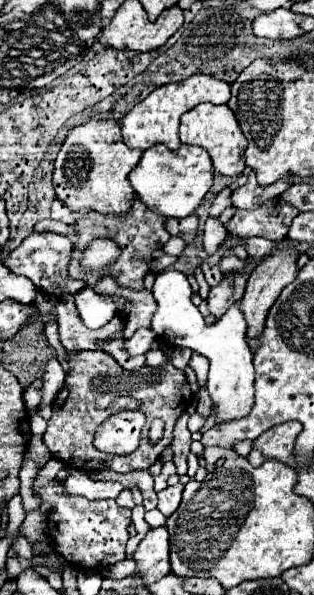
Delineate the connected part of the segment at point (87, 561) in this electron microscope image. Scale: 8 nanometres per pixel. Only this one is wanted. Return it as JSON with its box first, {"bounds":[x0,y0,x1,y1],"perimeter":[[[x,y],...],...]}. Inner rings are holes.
{"bounds":[40,481,130,569],"perimeter":[[[50,481],[40,489],[40,497],[52,505],[48,513],[48,535],[54,545],[54,551],[70,565],[80,569],[104,569],[124,559],[124,547],[130,539],[126,527],[130,523],[130,509],[116,505],[114,499],[88,501],[86,497],[62,495],[62,483]]]}

